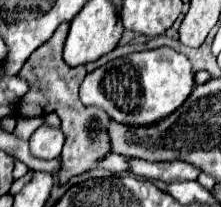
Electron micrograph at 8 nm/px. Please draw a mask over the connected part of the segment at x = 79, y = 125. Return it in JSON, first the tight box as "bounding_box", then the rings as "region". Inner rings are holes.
{"bounding_box":[18,23,112,185],"region":[[[62,23],[56,29],[56,33],[52,35],[52,39],[48,39],[48,43],[44,43],[44,47],[36,49],[36,53],[28,57],[28,61],[24,63],[24,67],[18,73],[22,79],[28,79],[28,83],[32,83],[32,91],[28,91],[28,95],[24,97],[24,103],[20,103],[20,115],[22,117],[38,117],[38,115],[56,113],[60,117],[60,129],[66,135],[66,143],[64,143],[62,155],[60,155],[60,171],[58,171],[60,185],[64,185],[74,175],[92,171],[100,159],[104,159],[106,155],[112,153],[110,135],[108,135],[110,117],[106,115],[104,109],[100,109],[100,107],[88,109],[78,99],[78,87],[88,73],[86,67],[84,65],[70,67],[62,59],[62,47],[64,47],[66,35],[68,35],[68,23]],[[56,83],[66,83],[68,91],[52,93],[52,87]]]}

